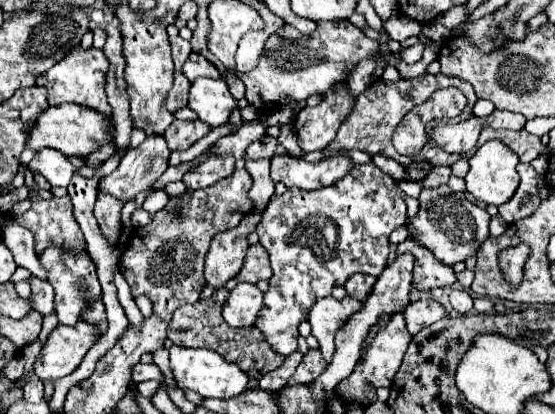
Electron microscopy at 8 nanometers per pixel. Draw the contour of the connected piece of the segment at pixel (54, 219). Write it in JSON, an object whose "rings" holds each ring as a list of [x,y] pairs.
{"rings":[[[30,190],[30,198],[32,208],[22,216],[16,216],[16,222],[34,232],[38,254],[48,246],[66,246],[74,252],[86,246],[82,230],[72,214],[68,194],[62,198],[52,196],[50,200],[44,200],[36,190]]]}

